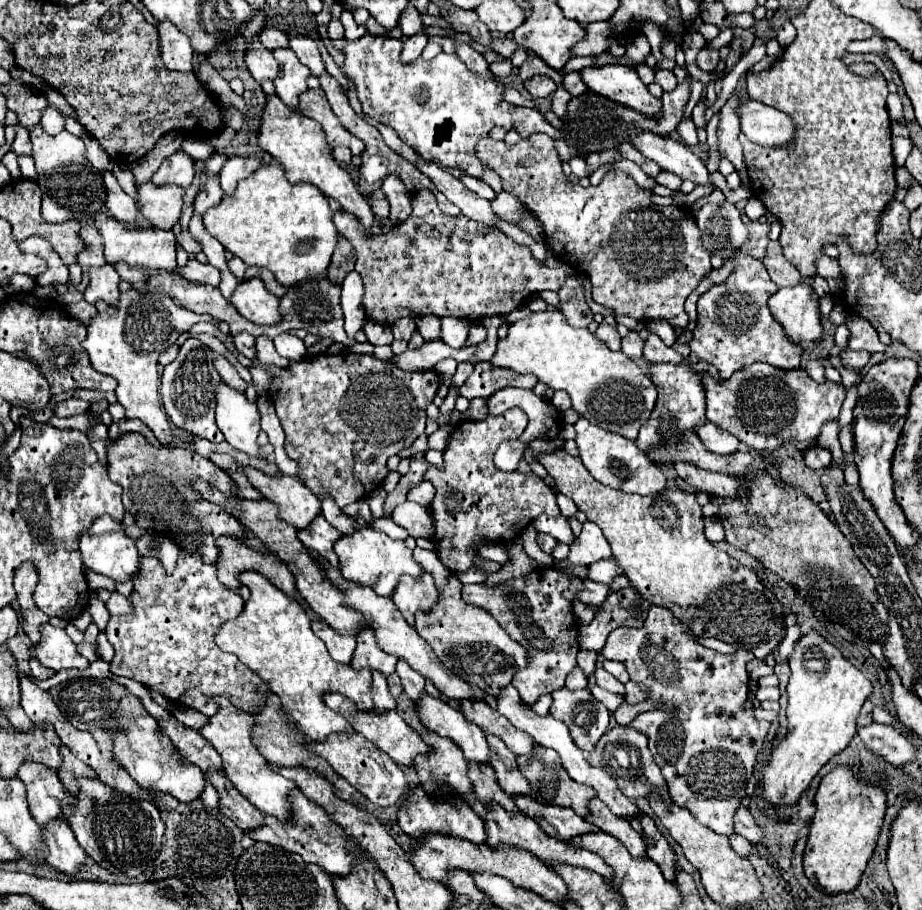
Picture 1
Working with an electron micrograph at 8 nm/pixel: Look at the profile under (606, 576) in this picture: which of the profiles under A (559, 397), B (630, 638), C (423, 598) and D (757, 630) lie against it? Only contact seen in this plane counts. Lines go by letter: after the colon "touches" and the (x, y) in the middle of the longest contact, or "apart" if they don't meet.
A: apart
B: apart
C: apart
D: touches (619, 563)

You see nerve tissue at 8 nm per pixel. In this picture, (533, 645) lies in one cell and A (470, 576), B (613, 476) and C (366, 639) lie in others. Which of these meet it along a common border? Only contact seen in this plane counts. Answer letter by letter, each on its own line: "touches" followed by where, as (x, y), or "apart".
A: touches (472, 583)
B: apart
C: apart

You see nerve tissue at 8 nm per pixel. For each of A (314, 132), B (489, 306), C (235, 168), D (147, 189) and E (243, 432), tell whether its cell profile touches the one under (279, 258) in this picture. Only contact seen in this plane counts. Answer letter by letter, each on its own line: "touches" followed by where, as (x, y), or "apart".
A: touches (300, 182)
B: touches (334, 223)
C: touches (242, 179)
D: apart
E: apart

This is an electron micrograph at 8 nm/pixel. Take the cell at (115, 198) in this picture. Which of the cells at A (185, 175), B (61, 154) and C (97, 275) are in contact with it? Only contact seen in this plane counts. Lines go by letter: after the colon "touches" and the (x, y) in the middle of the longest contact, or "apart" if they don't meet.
A: apart
B: touches (105, 190)
C: apart

